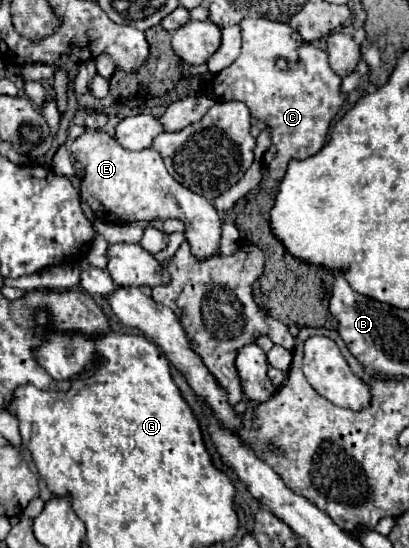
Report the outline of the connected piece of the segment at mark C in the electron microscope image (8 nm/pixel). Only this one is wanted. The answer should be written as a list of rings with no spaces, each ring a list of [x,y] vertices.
[[[244,18],[240,32],[240,56],[214,76],[210,90],[216,96],[214,100],[246,102],[252,116],[272,128],[272,146],[262,162],[268,174],[280,182],[292,160],[306,160],[324,146],[330,120],[346,100],[340,92],[342,78],[332,72],[328,54],[312,44],[304,44],[300,34],[288,24],[266,18]]]

